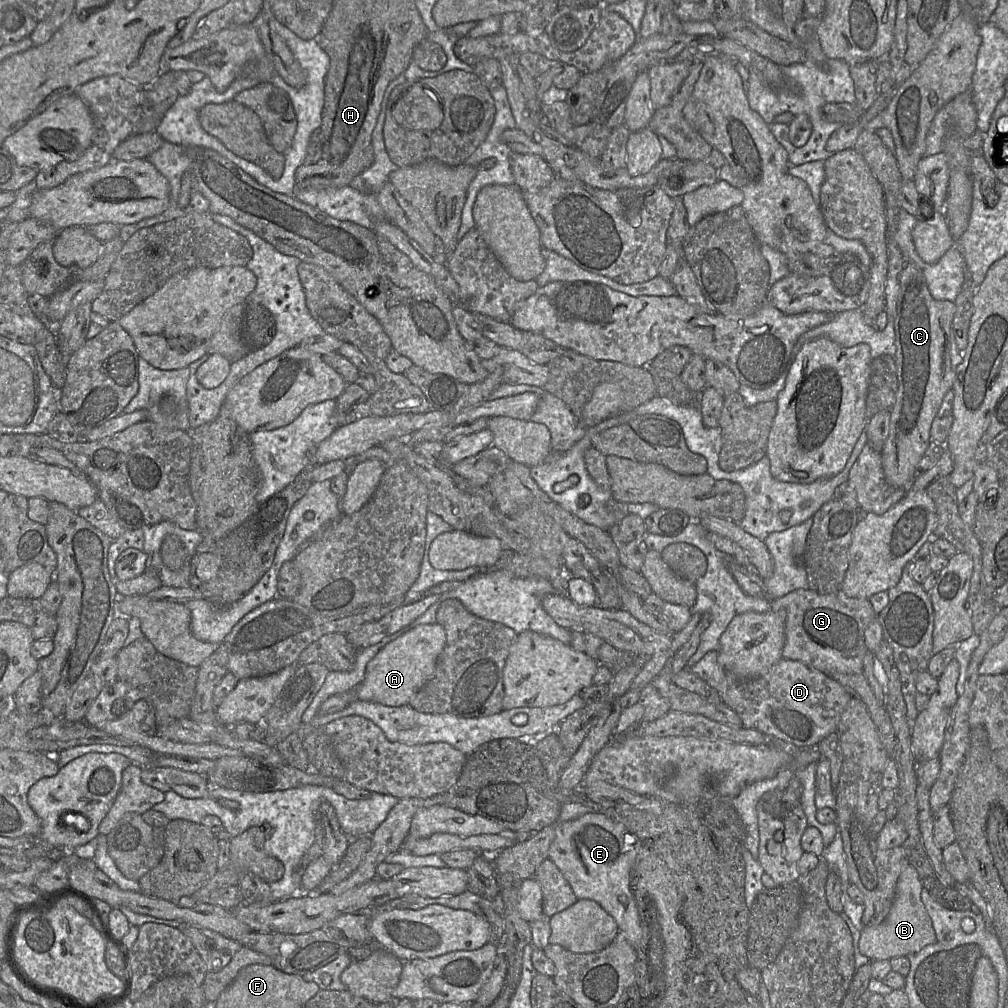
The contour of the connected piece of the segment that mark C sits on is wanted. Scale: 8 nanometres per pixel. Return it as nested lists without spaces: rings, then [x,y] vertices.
[[[906,262],[901,274],[894,322],[898,388],[891,409],[890,426],[882,450],[882,467],[888,484],[908,488],[914,481],[917,464],[931,443],[931,426],[943,398],[952,390],[955,368],[950,358],[951,331],[956,305],[935,300],[922,271]]]

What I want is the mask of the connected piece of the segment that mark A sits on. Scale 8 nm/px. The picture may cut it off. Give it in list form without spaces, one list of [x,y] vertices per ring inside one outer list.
[[[435,624],[419,625],[383,647],[366,666],[363,681],[353,690],[332,695],[318,710],[318,716],[333,714],[354,700],[376,702],[385,706],[408,705],[414,694],[427,684],[435,673],[436,661],[446,642],[444,628]]]

